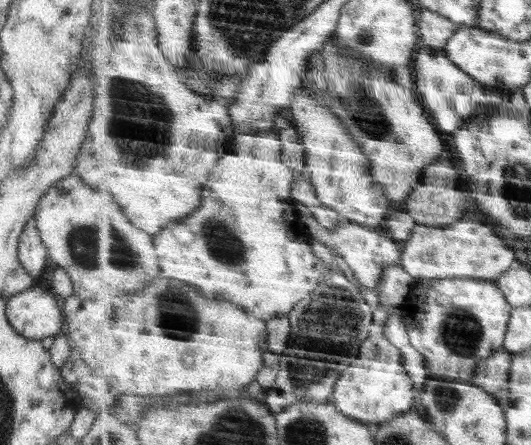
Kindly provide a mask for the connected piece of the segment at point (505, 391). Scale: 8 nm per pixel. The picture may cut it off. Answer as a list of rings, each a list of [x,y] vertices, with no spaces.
[[[507,349],[500,350],[496,355],[482,360],[478,372],[469,382],[484,388],[496,396],[505,410],[511,406],[511,384],[513,372],[514,353]]]

